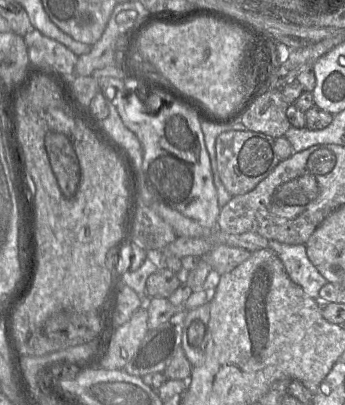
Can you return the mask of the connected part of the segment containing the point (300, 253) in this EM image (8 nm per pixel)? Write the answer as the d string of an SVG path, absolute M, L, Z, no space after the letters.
M268 240L268 244L283 263L289 278L308 296L318 300L320 289L328 282L309 260L305 245L290 245L276 240Z

